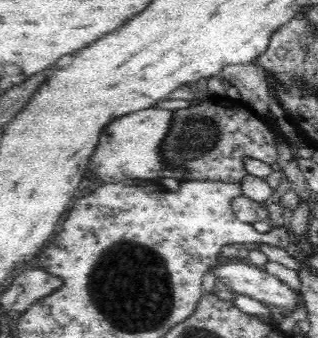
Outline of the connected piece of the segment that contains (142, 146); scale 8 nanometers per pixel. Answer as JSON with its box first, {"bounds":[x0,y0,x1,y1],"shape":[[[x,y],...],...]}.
{"bounds":[89,107,185,184],"shape":[[[149,107],[112,120],[99,138],[99,146],[91,156],[89,170],[95,172],[105,184],[126,179],[155,180],[162,178],[185,178],[184,170],[165,166],[160,146],[169,130],[173,113],[170,110]]]}

